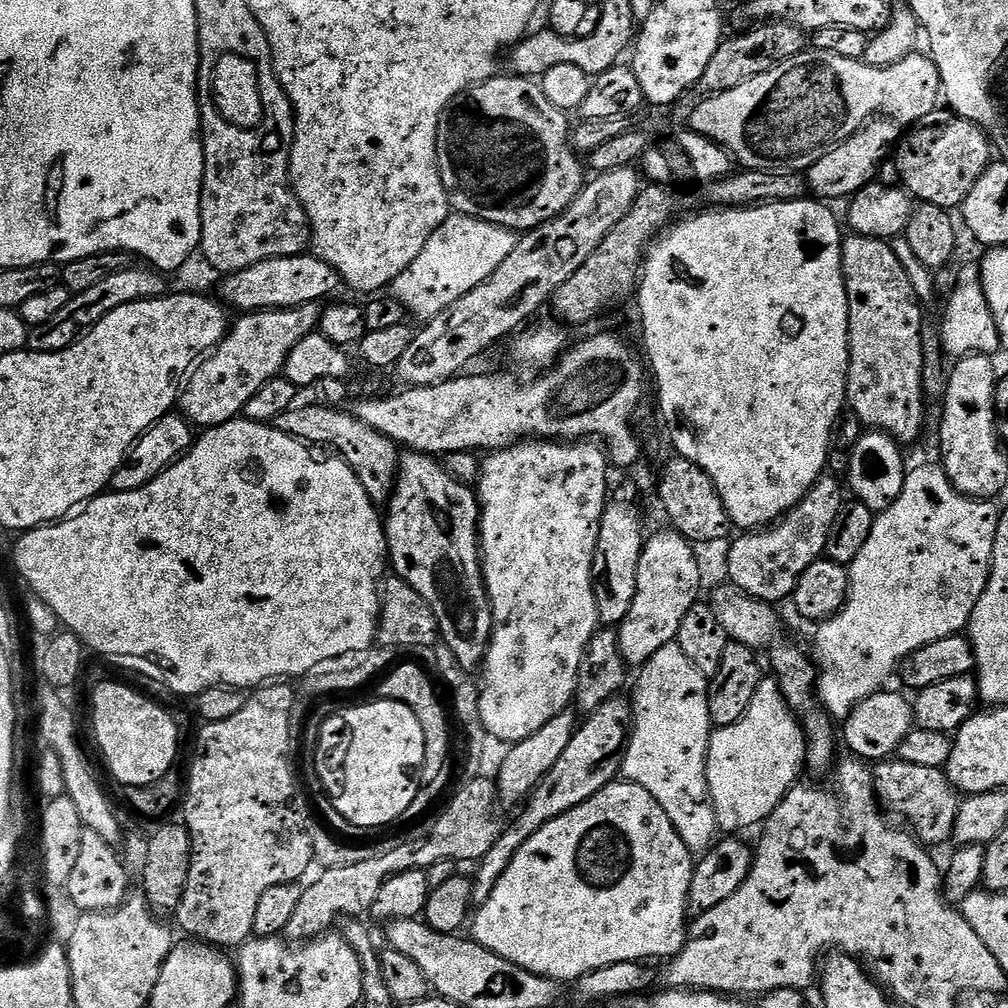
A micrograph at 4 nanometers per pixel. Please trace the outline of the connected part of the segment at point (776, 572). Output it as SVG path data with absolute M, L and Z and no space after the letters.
M825 474L805 494L802 502L798 502L795 508L791 508L775 524L745 531L740 537L737 535L727 545L727 579L738 586L740 592L753 596L755 600L773 606L779 605L779 600L791 601L798 586L798 578L802 578L802 574L806 574L806 570L810 570L810 566L814 566L814 562L821 560L828 551L830 526L834 526L834 518L838 518L840 508L846 503L846 492L842 484L841 488L831 474Z

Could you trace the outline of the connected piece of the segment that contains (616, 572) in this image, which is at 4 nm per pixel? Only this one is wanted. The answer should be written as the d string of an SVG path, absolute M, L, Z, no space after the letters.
M624 484L611 493L608 505L604 507L598 546L592 563L592 578L596 585L596 601L600 624L618 626L630 614L630 602L634 602L636 583L638 582L638 558L644 549L646 539L644 524L640 521L640 508L634 503L636 488Z

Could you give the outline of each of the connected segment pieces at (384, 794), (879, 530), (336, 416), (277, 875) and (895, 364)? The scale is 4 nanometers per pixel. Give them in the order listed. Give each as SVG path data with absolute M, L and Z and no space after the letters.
M376 698L373 704L352 706L352 728L356 728L356 740L352 740L352 756L348 756L348 792L344 792L344 800L334 801L334 808L356 828L384 828L404 817L406 806L414 802L420 789L420 768L424 764L422 726L418 726L414 710L402 702Z
M939 463L924 464L907 473L904 478L902 494L885 512L879 513L872 521L870 538L866 538L866 546L858 552L852 564L847 565L848 570L848 601L841 606L839 612L819 625L816 632L815 663L819 668L818 700L825 712L831 715L833 721L842 722L866 698L875 692L881 691L888 679L897 675L902 661L914 650L922 650L922 646L930 646L930 642L938 642L942 638L961 635L970 622L970 614L974 614L974 606L978 606L978 598L982 598L982 590L986 590L986 582L992 577L992 555L994 554L994 538L998 530L1001 513L996 512L997 505L986 500L974 500L971 496L964 496L950 482L943 467Z
M308 404L286 410L274 422L274 427L282 430L287 436L303 440L309 446L316 444L333 444L337 448L339 459L344 460L356 471L358 482L366 490L372 503L377 506L387 505L392 499L392 489L396 487L396 473L400 467L401 453L390 438L378 434L366 422L352 415L351 411L340 408L327 408L324 404Z
M269 682L253 691L245 699L242 710L238 714L225 718L223 722L204 724L201 727L200 737L196 740L196 757L192 760L192 773L186 776L186 795L182 800L184 808L183 823L187 825L189 836L192 839L192 861L190 862L189 880L186 882L185 893L182 894L181 904L177 906L174 920L180 923L180 928L185 937L204 941L215 945L221 950L239 949L248 943L254 936L254 913L261 900L262 894L270 890L270 886L282 886L283 884L295 884L303 881L304 871L313 867L316 855L314 854L314 838L312 827L314 821L308 817L308 804L296 785L296 772L292 769L292 711L298 695L297 689L291 688L288 682Z
M848 234L842 240L842 266L844 267L844 278L848 281L848 399L851 411L858 414L861 425L865 429L877 432L886 432L898 442L904 440L916 440L920 436L920 431L924 428L924 400L926 393L924 390L924 312L920 309L921 297L917 296L902 262L898 262L898 254L895 247L887 240L870 238L869 236L858 236Z

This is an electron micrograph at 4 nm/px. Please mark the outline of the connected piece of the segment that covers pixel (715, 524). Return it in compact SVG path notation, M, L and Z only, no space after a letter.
M676 454L663 465L662 471L664 473L660 476L660 500L672 519L671 527L675 531L683 534L696 546L716 544L724 539L727 541L733 535L732 519L728 516L726 506L706 470L702 470L685 456Z

